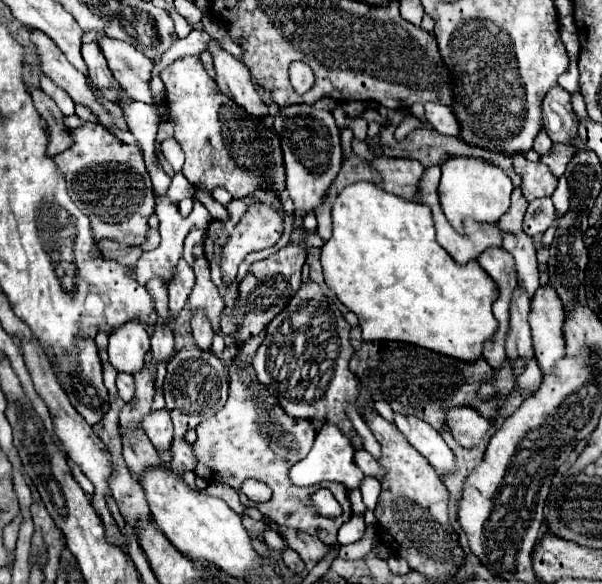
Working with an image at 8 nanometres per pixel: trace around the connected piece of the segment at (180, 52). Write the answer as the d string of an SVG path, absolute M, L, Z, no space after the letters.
M191 31L191 35L183 41L175 41L173 43L173 49L169 49L163 59L159 63L155 63L155 69L153 69L153 75L157 75L163 67L167 67L169 63L173 63L173 59L179 59L179 57L185 57L185 55L201 55L209 49L209 33L205 31Z

